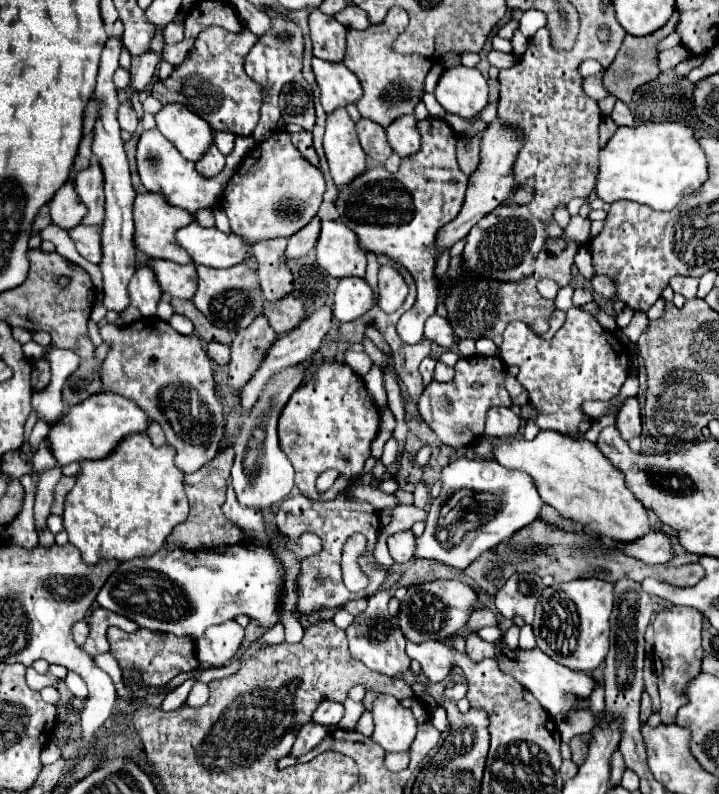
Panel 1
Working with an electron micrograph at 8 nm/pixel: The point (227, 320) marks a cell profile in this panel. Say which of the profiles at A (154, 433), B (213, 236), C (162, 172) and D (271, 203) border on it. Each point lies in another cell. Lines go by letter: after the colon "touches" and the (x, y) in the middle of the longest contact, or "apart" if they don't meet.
A: apart
B: touches (220, 268)
C: apart
D: apart

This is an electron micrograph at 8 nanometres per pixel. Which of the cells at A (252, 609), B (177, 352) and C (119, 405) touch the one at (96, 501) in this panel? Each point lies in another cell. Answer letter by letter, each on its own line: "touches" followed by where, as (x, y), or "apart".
A: touches (142, 557)
B: touches (174, 458)
C: touches (115, 448)

